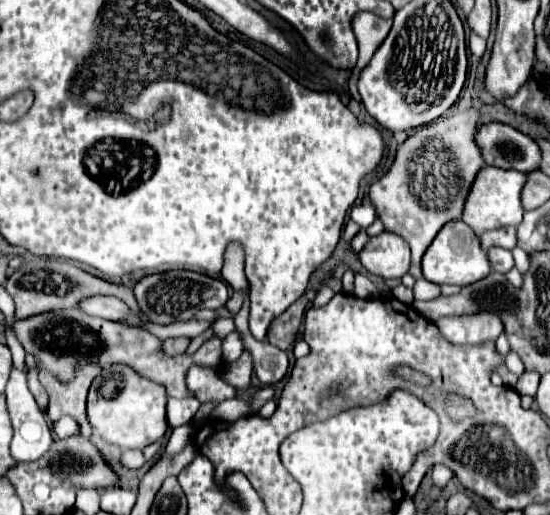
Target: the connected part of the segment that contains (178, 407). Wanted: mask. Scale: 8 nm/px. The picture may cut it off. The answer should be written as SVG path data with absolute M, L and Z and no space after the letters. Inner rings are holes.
M171 397L167 401L167 421L171 427L187 425L193 421L197 409L199 409L199 401L195 397L187 397L187 399L173 399Z

